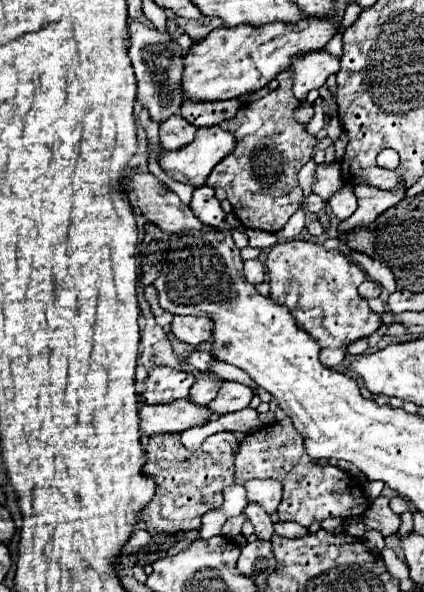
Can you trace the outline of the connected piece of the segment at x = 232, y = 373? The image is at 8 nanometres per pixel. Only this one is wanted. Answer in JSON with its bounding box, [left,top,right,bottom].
[212,359,260,407]

